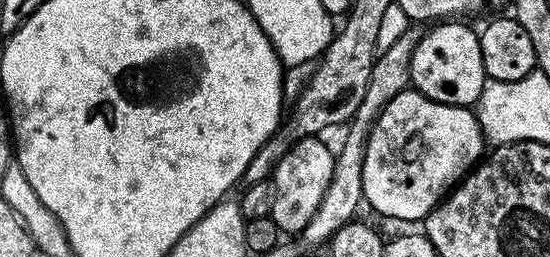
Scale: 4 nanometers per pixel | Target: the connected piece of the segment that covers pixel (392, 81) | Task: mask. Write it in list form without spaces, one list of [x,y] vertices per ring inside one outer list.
[[[419,24],[408,25],[401,36],[391,38],[388,46],[385,45],[376,53],[375,62],[369,75],[369,84],[366,85],[365,98],[356,114],[350,118],[346,127],[347,135],[343,138],[343,147],[335,154],[335,167],[333,168],[333,180],[329,180],[329,188],[325,188],[325,196],[321,196],[320,211],[335,214],[339,213],[338,221],[345,223],[352,221],[359,210],[359,205],[364,205],[363,196],[363,161],[365,160],[365,148],[367,138],[371,135],[371,123],[377,115],[403,90],[411,86],[411,61],[417,44],[423,39],[424,27]]]

